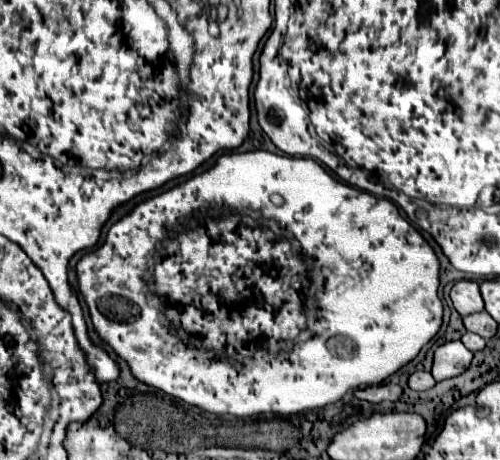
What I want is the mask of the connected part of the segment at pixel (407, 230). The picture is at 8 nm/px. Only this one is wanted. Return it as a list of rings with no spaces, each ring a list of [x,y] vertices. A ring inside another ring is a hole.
[[[255,149],[255,151],[245,151],[245,153],[235,153],[235,151],[227,151],[227,153],[223,153],[223,155],[219,155],[219,157],[217,157],[217,159],[215,159],[215,163],[213,163],[213,165],[211,165],[211,167],[209,167],[209,169],[205,169],[205,171],[203,171],[203,173],[199,173],[199,175],[193,175],[193,177],[191,177],[191,179],[187,179],[187,181],[183,181],[183,183],[179,183],[179,185],[175,185],[175,187],[171,187],[171,189],[169,189],[169,191],[163,191],[163,193],[159,193],[159,195],[153,195],[153,197],[149,197],[149,199],[145,199],[145,201],[141,201],[141,203],[137,203],[137,205],[135,205],[135,207],[133,207],[133,209],[131,209],[131,211],[129,211],[129,213],[127,213],[127,215],[123,215],[123,217],[121,217],[121,219],[119,219],[119,221],[117,221],[117,223],[113,223],[113,225],[111,225],[111,227],[109,227],[109,231],[107,231],[107,237],[105,237],[105,241],[103,241],[103,245],[99,245],[99,247],[97,247],[97,249],[93,249],[93,251],[89,251],[89,253],[85,253],[85,255],[83,255],[83,257],[81,257],[81,259],[79,259],[79,263],[77,263],[77,285],[79,285],[79,291],[81,291],[81,295],[83,295],[83,301],[85,301],[85,305],[87,305],[87,307],[89,307],[89,317],[91,317],[91,321],[93,321],[93,329],[95,329],[95,333],[97,333],[97,335],[99,335],[99,337],[101,337],[101,341],[105,341],[105,343],[107,343],[107,345],[109,345],[109,347],[111,347],[111,349],[113,349],[113,351],[115,351],[115,353],[117,353],[117,355],[119,355],[119,357],[121,357],[121,359],[123,359],[123,361],[125,361],[125,363],[127,363],[127,365],[129,365],[129,369],[131,369],[131,373],[133,373],[133,377],[135,377],[135,379],[137,379],[137,381],[141,381],[141,383],[145,383],[145,385],[149,385],[149,387],[155,387],[155,389],[161,389],[161,391],[165,391],[165,393],[167,393],[167,395],[171,395],[171,397],[175,397],[175,399],[181,399],[181,401],[185,401],[185,403],[189,403],[189,405],[193,405],[193,407],[199,407],[199,409],[203,409],[203,411],[209,411],[209,413],[214,413],[214,414],[215,414],[215,415],[233,415],[233,416],[235,416],[235,417],[253,417],[253,416],[258,416],[258,415],[262,415],[262,414],[268,414],[268,413],[272,413],[272,414],[273,414],[273,413],[274,413],[274,414],[275,414],[275,415],[279,415],[279,416],[291,416],[291,415],[297,415],[297,414],[301,414],[301,411],[313,411],[313,409],[321,409],[321,407],[325,407],[325,405],[331,405],[331,403],[337,403],[337,401],[341,401],[341,399],[343,399],[343,397],[345,397],[345,393],[347,393],[347,391],[351,391],[351,389],[361,389],[361,387],[369,387],[369,385],[379,385],[379,383],[383,383],[383,381],[385,381],[385,379],[387,379],[387,377],[389,377],[389,375],[393,375],[393,373],[395,373],[395,371],[399,371],[399,369],[401,369],[401,367],[403,367],[403,365],[407,365],[407,363],[409,363],[409,361],[413,361],[413,359],[415,359],[415,357],[417,357],[417,355],[419,355],[419,351],[421,351],[421,349],[423,349],[423,345],[427,345],[427,343],[429,343],[429,341],[431,341],[431,339],[433,339],[433,337],[435,337],[435,335],[437,335],[437,331],[439,331],[439,327],[441,327],[441,323],[443,323],[443,305],[441,305],[441,299],[439,299],[439,295],[437,295],[437,287],[439,287],[439,257],[437,257],[437,253],[435,253],[435,251],[433,251],[433,247],[431,247],[431,245],[429,245],[429,243],[427,243],[427,241],[425,241],[425,239],[423,239],[423,235],[421,235],[421,233],[419,233],[419,231],[417,231],[417,229],[415,229],[415,227],[413,227],[413,225],[409,225],[409,223],[407,223],[407,221],[405,221],[405,219],[403,219],[403,217],[401,217],[401,215],[399,215],[399,211],[397,211],[397,207],[395,207],[395,203],[393,203],[393,201],[389,201],[389,199],[377,199],[377,197],[373,197],[373,195],[369,195],[369,193],[367,193],[367,191],[359,191],[359,189],[355,189],[355,187],[351,187],[351,185],[347,185],[347,183],[343,183],[343,181],[337,181],[337,179],[335,179],[335,177],[333,177],[333,175],[329,175],[329,173],[327,173],[327,171],[325,171],[325,169],[323,169],[323,167],[321,167],[321,165],[319,165],[319,163],[317,163],[317,161],[315,161],[315,159],[309,159],[309,157],[289,157],[289,155],[277,155],[277,153],[269,153],[269,151],[263,151],[263,149]],[[261,217],[263,217],[263,219],[269,219],[269,221],[275,221],[275,223],[279,223],[279,225],[281,225],[281,229],[285,229],[285,231],[287,231],[287,233],[283,233],[283,236],[284,236],[284,235],[293,235],[293,237],[295,237],[295,239],[297,239],[297,241],[301,241],[301,249],[303,249],[303,253],[305,253],[305,255],[307,255],[307,257],[313,257],[313,261],[314,261],[314,264],[313,264],[313,267],[312,267],[312,269],[311,269],[311,270],[309,270],[309,271],[308,271],[308,275],[309,275],[309,278],[310,278],[310,279],[311,279],[311,280],[312,280],[312,281],[314,281],[314,280],[315,280],[315,279],[316,279],[316,278],[317,278],[317,279],[318,279],[318,276],[321,276],[321,279],[322,279],[322,280],[323,280],[323,281],[324,281],[324,284],[323,284],[323,291],[321,291],[321,293],[319,293],[319,307],[321,307],[321,311],[319,311],[319,315],[317,315],[317,317],[319,317],[319,323],[317,323],[317,325],[315,325],[315,327],[313,327],[313,331],[311,331],[311,333],[313,333],[313,337],[311,337],[311,341],[305,341],[305,343],[301,343],[301,341],[297,341],[297,339],[299,339],[299,335],[301,335],[301,331],[303,331],[303,329],[305,329],[305,327],[307,327],[307,317],[305,317],[305,313],[303,313],[303,308],[304,308],[304,306],[303,306],[303,294],[302,294],[302,293],[300,293],[300,292],[301,292],[301,289],[302,289],[302,283],[303,283],[303,281],[304,281],[304,279],[305,279],[305,278],[306,278],[306,277],[299,277],[299,276],[301,276],[301,275],[302,275],[302,274],[306,274],[306,268],[305,268],[305,261],[306,261],[306,260],[305,260],[305,258],[304,258],[304,257],[303,257],[303,256],[302,256],[302,255],[301,255],[301,253],[300,253],[300,252],[298,252],[298,251],[295,251],[295,252],[293,252],[293,251],[292,251],[292,249],[290,249],[290,248],[289,248],[289,244],[290,244],[290,242],[291,242],[291,240],[292,240],[292,239],[291,239],[291,238],[290,238],[290,237],[287,237],[287,236],[285,236],[285,237],[283,237],[283,239],[282,239],[282,240],[280,240],[280,241],[279,241],[279,242],[278,242],[278,241],[276,241],[276,240],[275,240],[275,238],[274,238],[274,239],[273,239],[273,240],[270,240],[270,243],[269,243],[269,235],[275,235],[275,233],[273,233],[273,229],[271,229],[271,227],[267,227],[267,225],[265,225],[265,221],[261,221]],[[151,259],[157,259],[157,265],[153,265],[153,271],[151,271],[151,273],[153,273],[153,275],[151,275],[151,277],[153,277],[153,285],[155,285],[155,291],[157,291],[157,293],[159,293],[159,299],[161,299],[161,301],[163,301],[163,303],[165,303],[165,305],[167,305],[167,309],[171,309],[171,311],[175,311],[175,313],[177,313],[177,323],[175,323],[175,327],[171,327],[171,321],[169,321],[169,319],[167,319],[167,315],[162,315],[162,314],[163,314],[163,313],[162,313],[162,310],[161,310],[161,307],[160,307],[160,304],[158,304],[158,305],[155,305],[155,306],[151,306],[151,305],[150,305],[150,304],[148,304],[148,302],[147,302],[147,301],[145,301],[145,291],[147,291],[147,287],[145,287],[145,283],[143,283],[143,281],[141,281],[141,277],[143,277],[143,273],[145,273],[145,271],[147,271],[147,261],[151,261]],[[269,267],[270,267],[270,268],[272,268],[272,270],[273,270],[273,269],[274,269],[274,270],[275,270],[275,271],[277,271],[277,272],[278,272],[278,275],[277,275],[277,276],[276,276],[276,277],[275,277],[275,278],[273,278],[273,277],[272,277],[272,276],[271,276],[271,275],[269,275]]]

